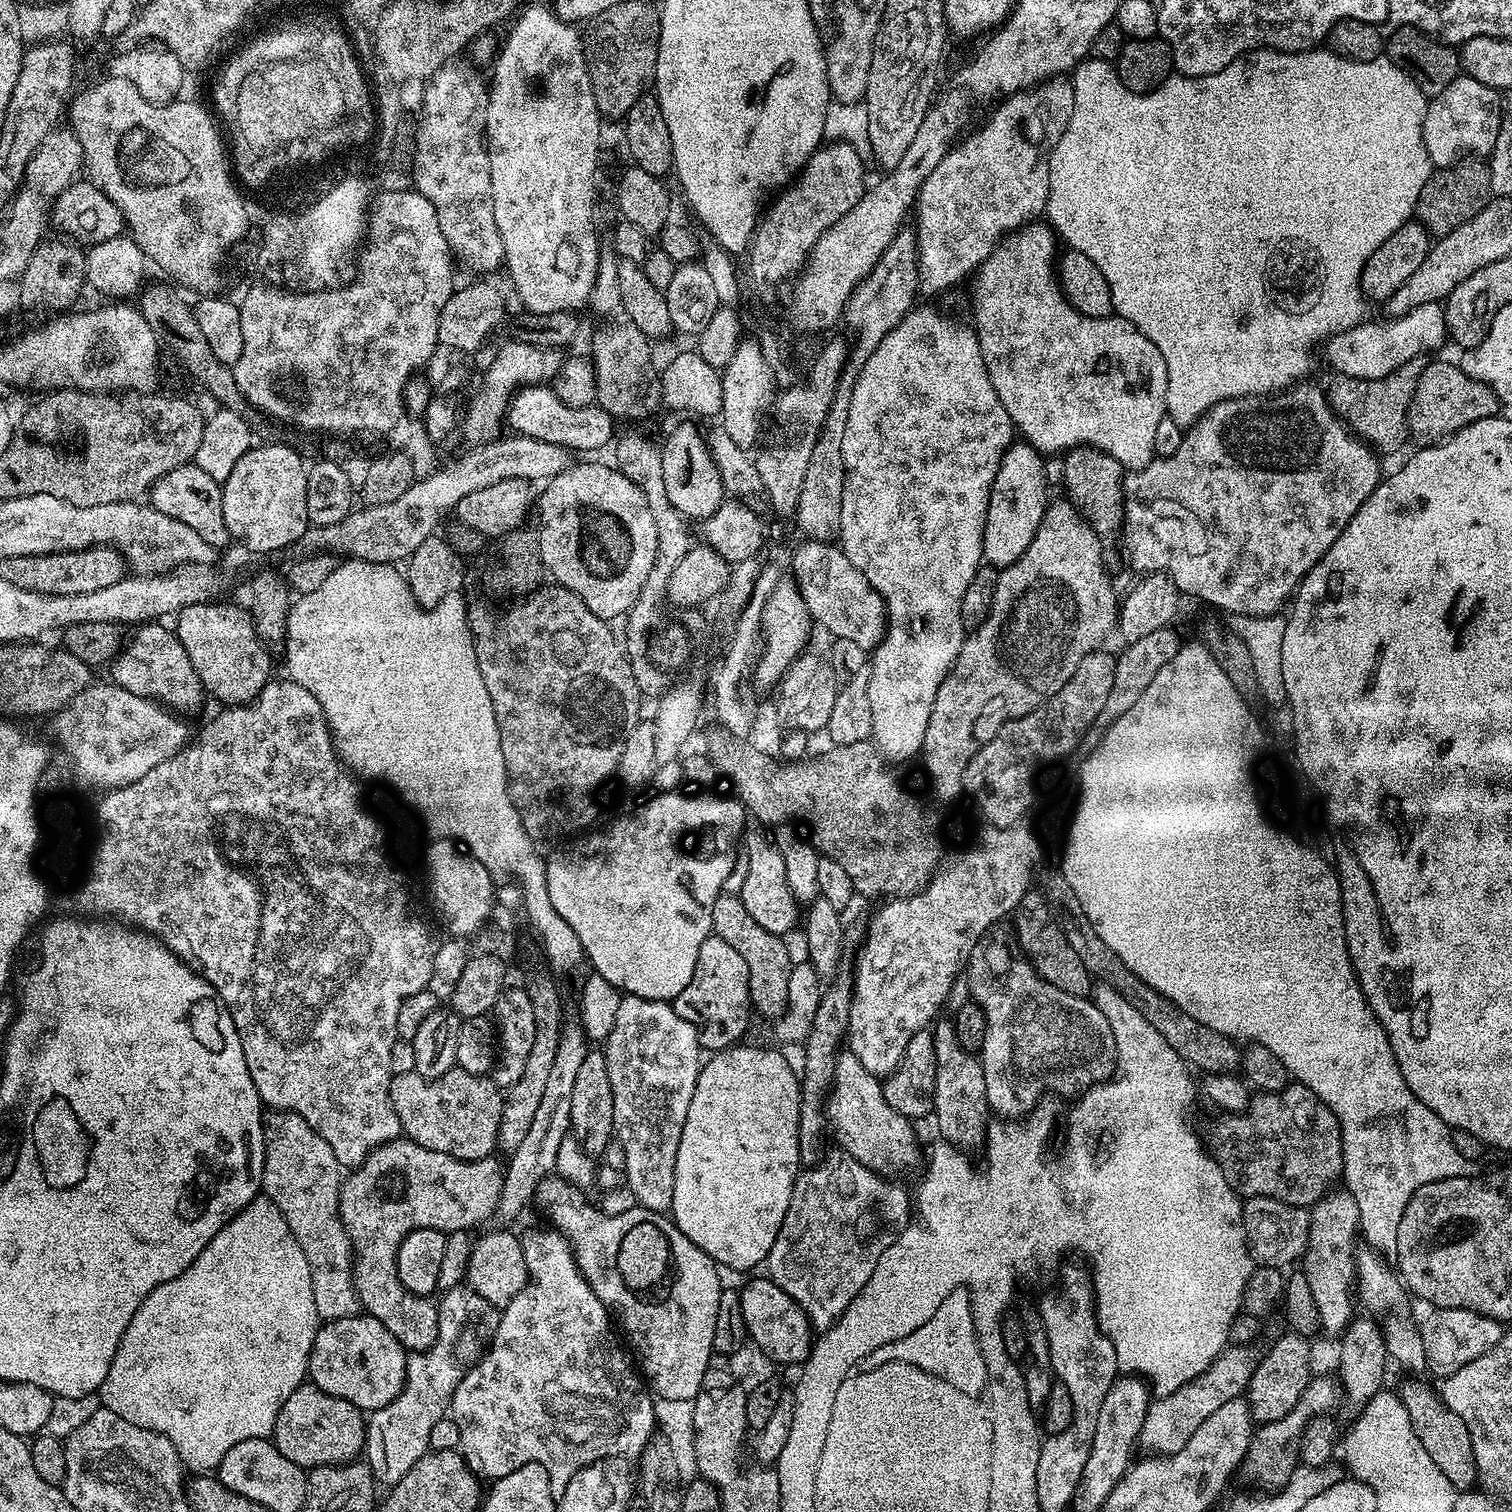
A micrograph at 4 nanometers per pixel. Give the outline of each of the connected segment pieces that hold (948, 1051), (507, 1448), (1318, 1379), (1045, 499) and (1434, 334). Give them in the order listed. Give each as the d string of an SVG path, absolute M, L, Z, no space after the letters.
M940 1018L935 1021L932 1037L934 1038L934 1054L936 1055L936 1073L934 1074L934 1098L932 1110L936 1128L940 1131L939 1139L945 1144L952 1144L961 1150L985 1147L990 1123L990 1109L986 1098L986 1074L980 1064L977 1053L967 1052L964 1043L958 1038L956 1025L951 1019Z
M544 1226L541 1232L523 1233L520 1245L528 1267L528 1284L499 1313L500 1325L497 1326L496 1333L492 1336L492 1345L489 1348L487 1345L486 1351L477 1360L476 1365L464 1375L462 1382L458 1382L458 1386L452 1395L452 1407L450 1409L451 1420L460 1428L460 1448L466 1453L469 1468L479 1473L481 1477L488 1476L489 1481L501 1480L506 1474L518 1470L518 1466L538 1464L538 1458L548 1456L548 1450L556 1448L558 1446L556 1442L560 1442L556 1426L558 1426L558 1418L562 1418L562 1416L554 1416L556 1410L562 1410L562 1406L568 1406L568 1402L572 1402L572 1394L576 1392L576 1386L592 1386L592 1380L598 1382L598 1378L600 1378L598 1364L620 1362L621 1354L626 1351L625 1345L619 1344L616 1341L615 1334L612 1333L614 1324L610 1319L609 1309L604 1307L603 1302L594 1294L594 1290L586 1282L586 1278L576 1261L576 1255L573 1254L572 1247L568 1245L566 1237L561 1232Z
M1317 1375L1302 1390L1302 1398L1294 1405L1290 1414L1278 1418L1269 1424L1260 1424L1252 1433L1252 1441L1248 1447L1248 1453L1244 1455L1242 1472L1245 1472L1256 1484L1261 1484L1264 1490L1279 1490L1284 1483L1294 1474L1294 1470L1300 1464L1300 1443L1306 1426L1314 1418L1335 1413L1336 1403L1341 1403L1342 1392L1337 1381L1328 1376Z
M1013 442L1000 460L990 502L986 510L986 526L982 538L984 560L999 570L1018 562L1026 554L1026 546L1034 542L1034 534L1050 503L1050 487L1043 474L1045 457L1027 442Z
M1423 304L1405 316L1397 316L1387 322L1388 325L1369 322L1355 324L1323 345L1324 356L1336 374L1363 380L1386 378L1386 374L1398 370L1398 366L1421 359L1425 355L1423 352L1432 352L1449 339L1444 309L1440 304Z

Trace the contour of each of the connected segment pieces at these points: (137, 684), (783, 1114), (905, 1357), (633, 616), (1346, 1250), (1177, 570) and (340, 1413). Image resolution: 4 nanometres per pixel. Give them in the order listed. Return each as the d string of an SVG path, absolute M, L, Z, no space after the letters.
M149 622L135 629L136 637L133 640L131 637L126 646L116 653L115 660L111 661L111 679L121 688L130 690L130 694L155 700L177 714L192 712L206 700L204 687L198 674L194 674L190 654L186 654L175 631L171 627L163 628L162 625L160 622Z
M737 1043L731 1048L722 1048L711 1053L712 1056L703 1061L698 1074L698 1082L694 1086L694 1098L690 1098L690 1110L686 1114L686 1126L682 1126L682 1138L678 1142L678 1158L674 1166L674 1198L670 1209L671 1219L675 1220L678 1230L698 1250L716 1261L717 1265L728 1268L756 1268L767 1261L770 1246L774 1246L774 1238L778 1238L778 1230L782 1226L782 1218L786 1218L786 1210L790 1206L790 1194L794 1190L796 1177L802 1171L799 1158L799 1112L801 1099L801 1077L797 1069L780 1052L772 1048L755 1048L752 1044Z
M967 1287L954 1289L946 1294L942 1303L936 1305L932 1317L918 1326L914 1334L906 1334L906 1338L874 1350L862 1363L868 1368L875 1368L884 1361L900 1358L902 1361L909 1361L911 1365L930 1370L943 1377L943 1380L952 1380L953 1384L963 1388L965 1392L976 1392L984 1374L984 1363L976 1340L976 1319L972 1317L972 1302L972 1294Z
M632 432L629 434L629 436L624 436L621 438L619 437L618 443L615 445L616 448L616 460L615 463L618 465L619 470L622 474L626 474L626 478L630 478L630 482L634 482L635 484L638 485L640 489L644 491L646 494L646 502L650 502L650 514L654 514L654 526L658 526L658 550L656 551L656 557L654 558L654 566L650 570L650 574L646 578L646 582L640 587L640 593L638 594L638 598L634 602L634 606L628 611L626 614L626 621L628 620L628 644L626 640L626 655L629 660L634 659L634 657L638 656L638 658L642 658L644 656L644 652L646 652L646 628L654 622L654 618L656 618L656 612L665 612L666 610L666 605L669 603L669 598L668 598L668 579L670 578L670 574L674 574L674 566L678 566L678 562L682 562L682 558L686 558L686 554L688 551L692 549L692 545L694 543L694 537L691 536L690 533L688 533L688 527L690 527L689 521L685 519L685 517L681 516L679 510L672 505L670 502L670 498L666 498L666 482L662 482L662 456L663 456L663 451L661 448L661 445L659 443L656 444L652 440L647 440L646 437L644 436L639 436L638 433Z
M1336 1190L1325 1194L1318 1203L1311 1205L1310 1211L1308 1248L1302 1257L1302 1271L1306 1282L1310 1282L1314 1306L1318 1306L1321 1329L1339 1337L1354 1319L1352 1300L1354 1304L1356 1254L1360 1231L1358 1202L1354 1202L1347 1190Z
M1297 382L1291 388L1284 388L1280 392L1273 392L1266 396L1239 396L1238 398L1230 398L1218 402L1214 406L1210 406L1210 410L1206 410L1196 420L1196 423L1191 428L1185 431L1182 438L1182 446L1178 446L1178 450L1174 450L1174 454L1169 456L1161 456L1154 458L1144 468L1138 468L1129 471L1124 477L1124 522L1122 525L1122 537L1124 536L1124 552L1128 555L1128 560L1134 567L1140 571L1140 574L1151 574L1153 572L1163 572L1168 575L1176 584L1177 590L1185 597L1193 596L1196 600L1201 600L1204 604L1209 604L1212 608L1221 608L1224 612L1232 612L1233 617L1237 616L1275 616L1281 611L1280 607L1287 605L1291 601L1294 593L1299 589L1300 583L1304 581L1305 576L1311 568L1316 567L1319 560L1324 559L1324 555L1332 551L1332 547L1337 544L1342 534L1342 530L1348 528L1349 522L1356 519L1358 510L1362 506L1362 502L1366 502L1366 498L1370 498L1370 494L1377 488L1382 479L1382 471L1380 472L1381 457L1377 455L1371 444L1367 444L1361 440L1351 427L1342 419L1339 412L1335 411L1331 404L1328 403L1328 398L1325 389L1319 388L1316 384L1308 384L1309 382Z
M311 1382L300 1385L278 1410L271 1441L290 1462L311 1470L327 1464L346 1464L355 1461L365 1451L366 1416L342 1398L334 1398Z

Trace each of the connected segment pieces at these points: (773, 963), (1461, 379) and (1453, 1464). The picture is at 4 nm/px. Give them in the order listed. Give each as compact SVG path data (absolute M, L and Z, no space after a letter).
M720 895L714 902L712 915L712 930L715 936L722 938L729 946L734 946L742 958L746 958L748 971L748 985L753 1009L764 1016L779 1018L788 1005L788 991L790 990L790 974L794 957L788 953L784 936L776 936L770 930L758 926L758 921L746 911L746 906L739 896Z
M1436 360L1433 364L1425 363L1418 378L1418 386L1414 390L1414 398L1408 411L1408 430L1411 439L1417 440L1417 445L1431 446L1447 440L1458 430L1482 418L1497 415L1501 408L1500 400L1494 394L1494 390L1486 386L1486 382L1470 378L1470 374L1466 374L1459 363Z
M1408 1378L1408 1381L1398 1388L1398 1395L1406 1406L1406 1414L1410 1414L1410 1422L1414 1434L1418 1434L1418 1442L1422 1442L1434 1466L1438 1466L1438 1470L1446 1474L1450 1486L1456 1489L1457 1493L1473 1491L1477 1487L1478 1477L1474 1462L1474 1446L1470 1442L1470 1430L1466 1430L1466 1422L1462 1422L1462 1418L1458 1418L1458 1414L1454 1414L1454 1410L1450 1410L1444 1404L1444 1397L1437 1389L1435 1392L1416 1380L1419 1379Z

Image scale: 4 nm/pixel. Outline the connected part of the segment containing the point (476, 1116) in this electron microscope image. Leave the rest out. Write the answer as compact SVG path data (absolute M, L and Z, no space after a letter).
M458 1066L437 1080L423 1080L415 1071L393 1076L390 1082L390 1102L394 1106L394 1114L398 1114L403 1135L418 1146L426 1146L426 1150L438 1150L459 1160L486 1160L497 1151L504 1100L505 1093L495 1079L475 1076Z

